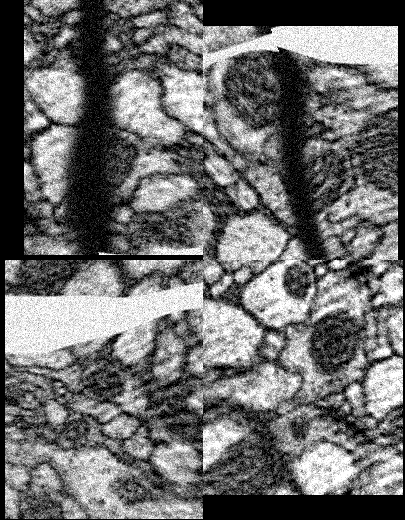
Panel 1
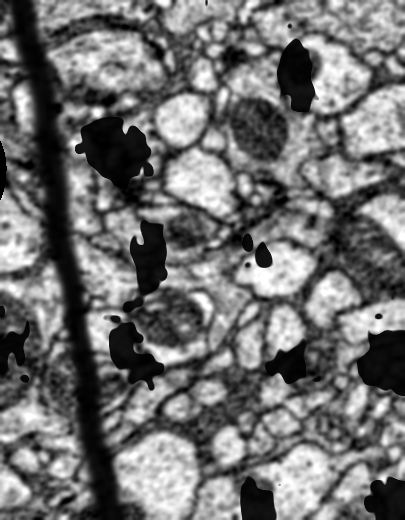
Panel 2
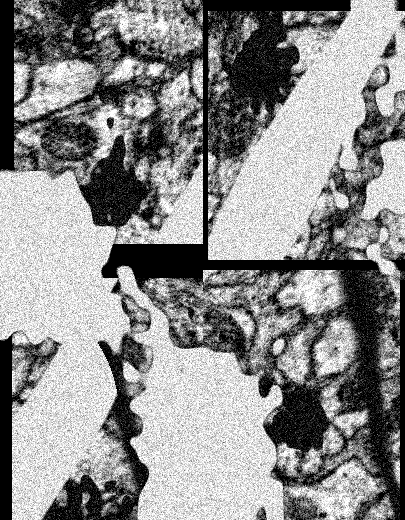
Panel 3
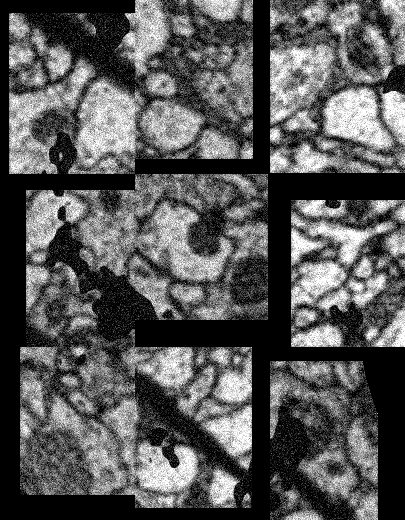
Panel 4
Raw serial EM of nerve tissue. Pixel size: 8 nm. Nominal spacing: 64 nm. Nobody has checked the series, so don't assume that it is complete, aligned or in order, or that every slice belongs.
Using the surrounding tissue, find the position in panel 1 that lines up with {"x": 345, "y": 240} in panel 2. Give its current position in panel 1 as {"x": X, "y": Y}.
{"x": 269, "y": 454}

